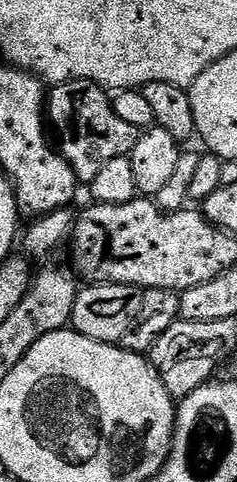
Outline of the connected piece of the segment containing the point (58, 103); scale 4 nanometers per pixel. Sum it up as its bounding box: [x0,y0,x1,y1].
[46,81,142,183]

